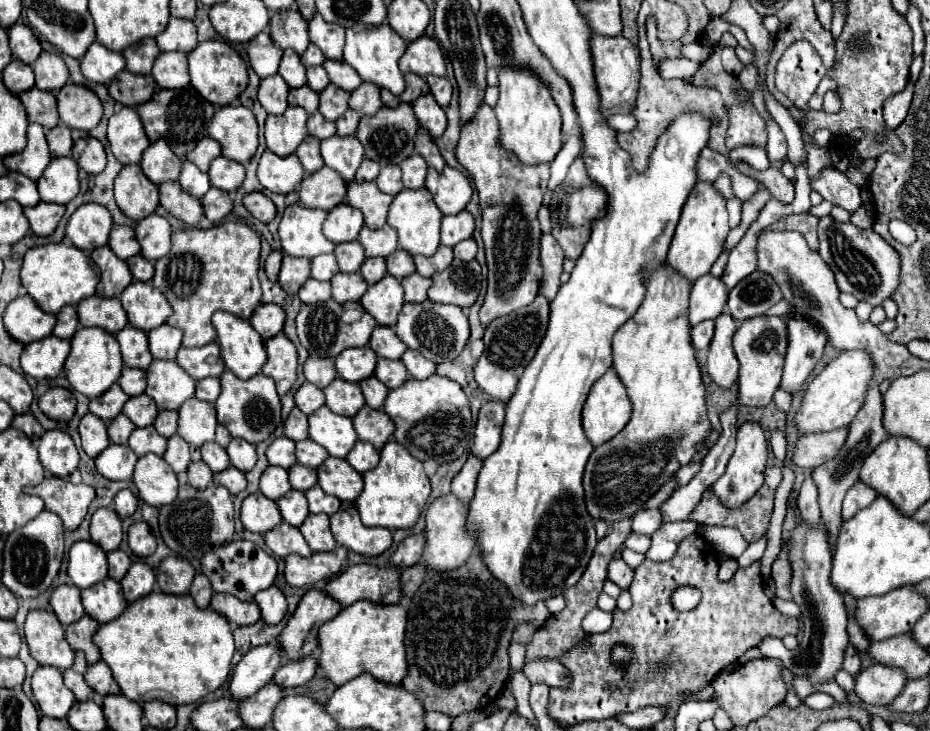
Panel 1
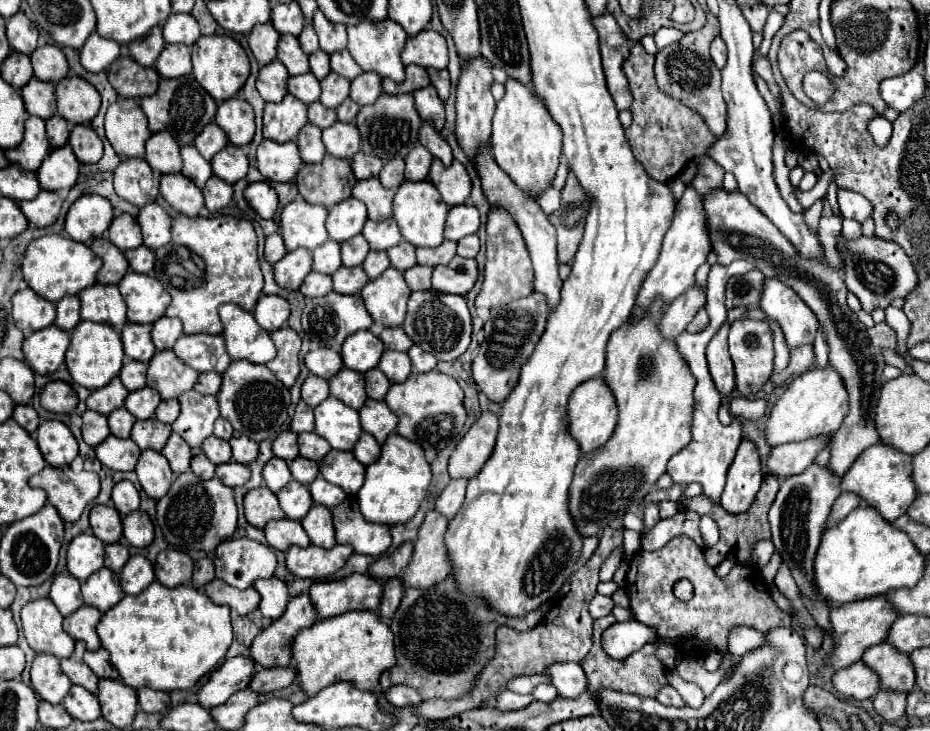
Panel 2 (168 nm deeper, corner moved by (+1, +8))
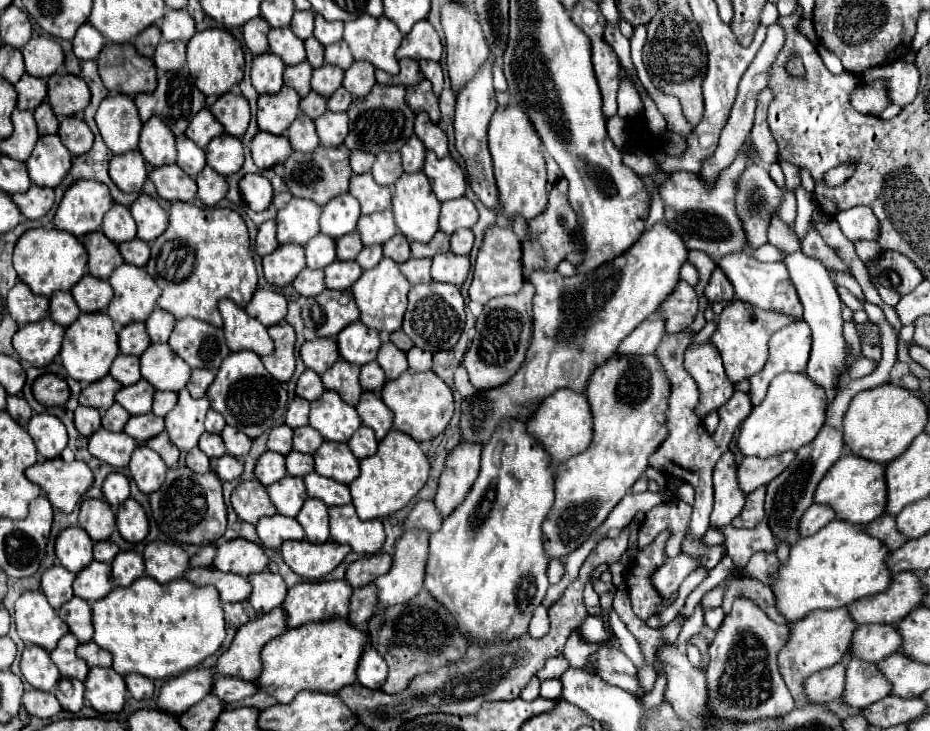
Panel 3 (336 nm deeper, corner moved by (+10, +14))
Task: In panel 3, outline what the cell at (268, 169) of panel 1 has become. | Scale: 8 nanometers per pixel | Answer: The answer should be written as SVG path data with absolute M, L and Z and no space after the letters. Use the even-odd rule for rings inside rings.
M258 132L250 144L250 152L252 152L254 164L260 170L268 170L268 168L274 168L276 164L284 164L286 158L292 154L292 146L286 136Z

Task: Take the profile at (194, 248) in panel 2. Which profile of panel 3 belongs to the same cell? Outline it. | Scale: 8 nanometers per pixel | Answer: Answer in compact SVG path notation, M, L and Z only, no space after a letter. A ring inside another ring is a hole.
M174 202L168 216L168 228L150 244L150 262L144 266L162 290L158 306L174 314L176 320L192 316L222 326L216 308L218 300L228 298L244 308L258 282L246 224L242 216L230 208L198 208L184 202Z

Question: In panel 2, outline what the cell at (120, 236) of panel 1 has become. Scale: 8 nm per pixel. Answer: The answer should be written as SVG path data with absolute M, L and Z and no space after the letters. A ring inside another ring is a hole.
M121 214L121 216L113 218L113 222L107 230L107 238L123 252L129 248L139 248L143 244L141 228L139 228L137 220L129 214Z

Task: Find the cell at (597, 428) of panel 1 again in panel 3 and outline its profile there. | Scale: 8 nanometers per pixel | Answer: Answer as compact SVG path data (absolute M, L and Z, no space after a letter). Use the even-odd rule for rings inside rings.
M566 388L556 390L554 394L542 400L528 426L530 434L534 434L534 438L538 438L550 452L554 464L564 462L574 454L580 454L592 442L592 414L590 404L586 402L586 392L574 392Z

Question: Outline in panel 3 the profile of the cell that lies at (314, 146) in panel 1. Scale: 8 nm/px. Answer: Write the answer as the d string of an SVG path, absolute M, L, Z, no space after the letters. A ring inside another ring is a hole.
M298 114L298 118L290 124L286 136L292 142L292 148L298 152L316 150L316 146L320 144L314 130L314 120L310 120L306 114Z

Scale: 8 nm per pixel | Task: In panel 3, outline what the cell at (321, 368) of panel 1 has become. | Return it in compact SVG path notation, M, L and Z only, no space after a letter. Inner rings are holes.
M316 338L308 340L300 348L300 358L304 360L306 368L316 370L322 374L326 368L330 368L340 356L338 356L338 346L330 338Z

